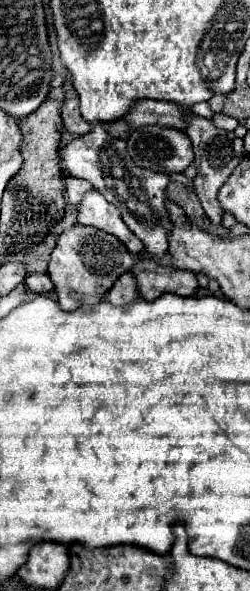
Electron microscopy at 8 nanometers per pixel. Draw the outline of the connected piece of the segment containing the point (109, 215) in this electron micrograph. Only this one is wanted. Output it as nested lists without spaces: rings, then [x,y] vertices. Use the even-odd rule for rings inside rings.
[[[96,189],[88,191],[84,201],[80,203],[78,223],[102,229],[102,231],[106,231],[110,235],[116,235],[128,247],[128,251],[134,257],[138,257],[138,253],[144,247],[142,241],[126,227],[126,223],[120,217],[120,211],[112,203],[108,203]]]

